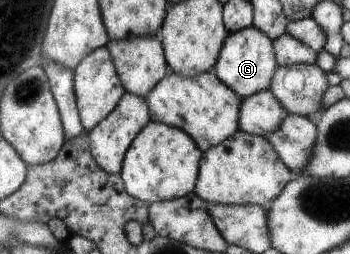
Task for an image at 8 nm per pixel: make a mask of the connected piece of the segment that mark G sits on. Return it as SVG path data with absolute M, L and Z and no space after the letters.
M251 25L227 35L213 71L225 86L228 86L241 99L244 99L257 94L257 92L269 90L277 67L278 62L273 40L265 32Z

